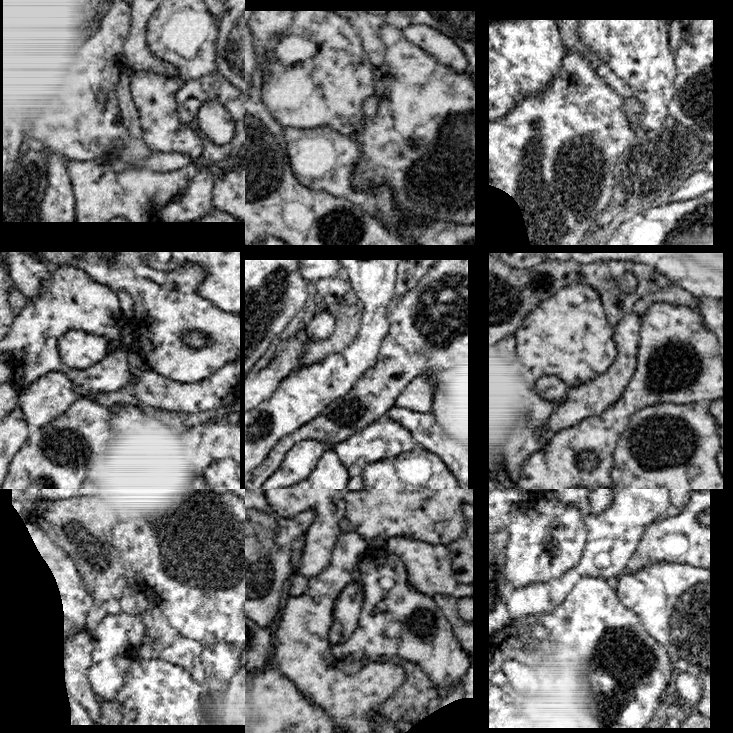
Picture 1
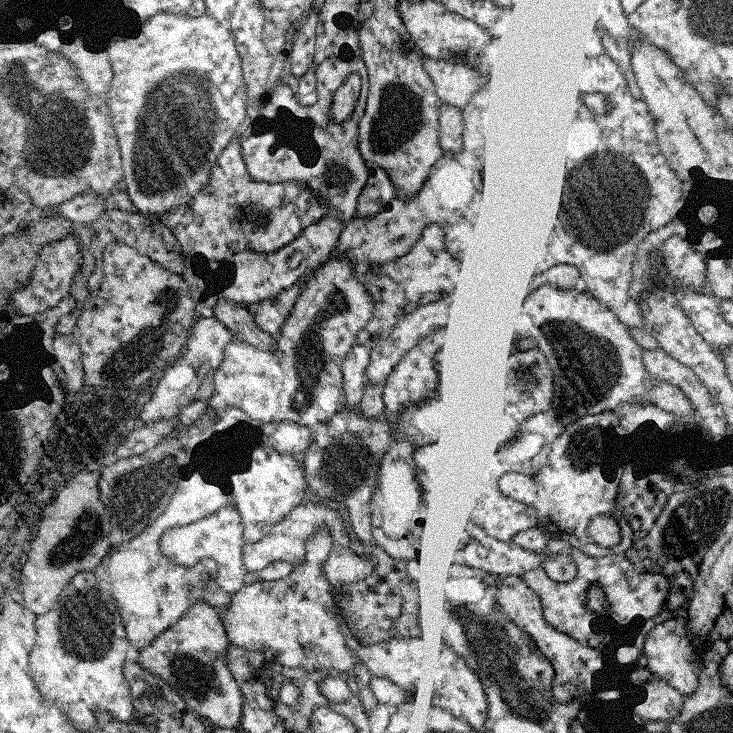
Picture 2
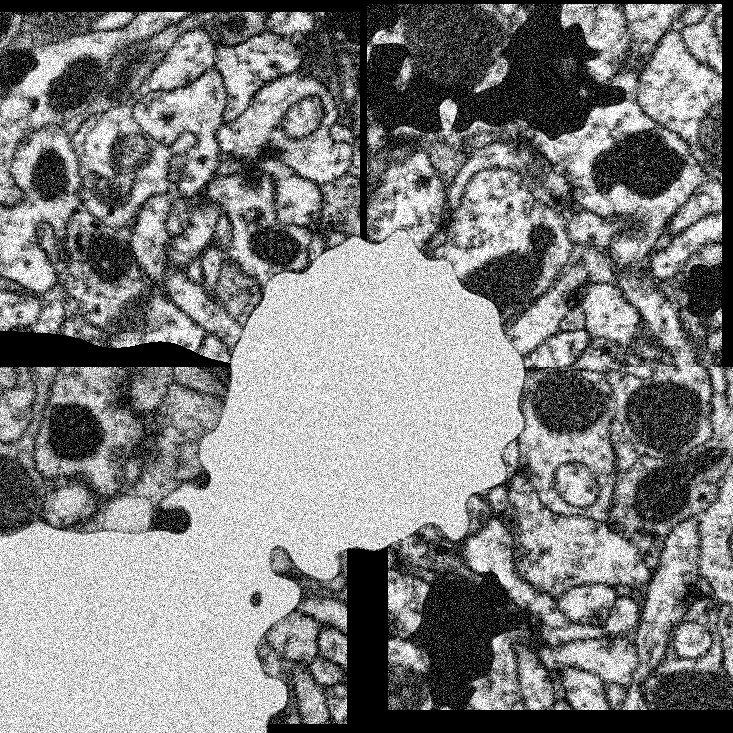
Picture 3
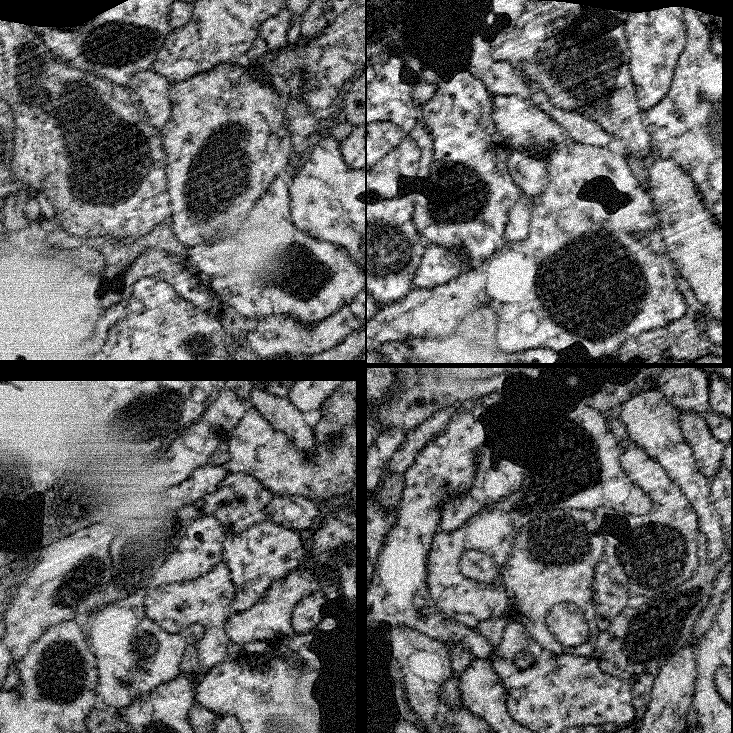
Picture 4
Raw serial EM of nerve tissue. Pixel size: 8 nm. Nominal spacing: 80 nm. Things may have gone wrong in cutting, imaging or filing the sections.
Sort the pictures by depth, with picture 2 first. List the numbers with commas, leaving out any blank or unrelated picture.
2, 4, 3, 1

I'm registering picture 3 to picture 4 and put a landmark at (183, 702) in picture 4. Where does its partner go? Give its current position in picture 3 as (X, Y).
(170, 211)

